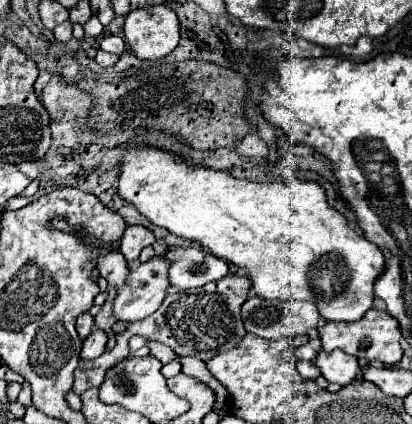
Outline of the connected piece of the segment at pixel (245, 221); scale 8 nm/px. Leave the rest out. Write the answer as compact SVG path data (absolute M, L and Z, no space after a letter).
M130 143L120 155L118 195L134 205L154 225L166 227L178 237L206 247L220 259L246 267L252 281L252 293L262 299L300 299L316 301L318 313L328 321L358 321L374 301L374 279L384 269L382 251L350 229L350 221L328 203L326 191L316 181L290 179L282 183L254 183L232 177L230 171L218 171L194 165L182 155L160 147Z

